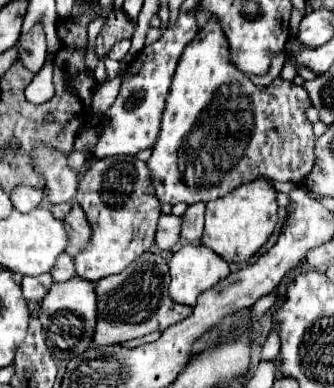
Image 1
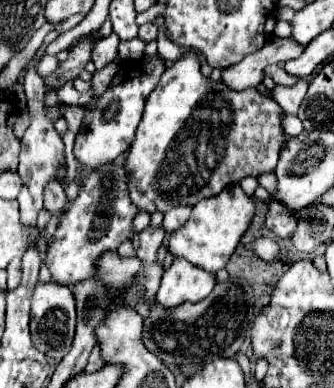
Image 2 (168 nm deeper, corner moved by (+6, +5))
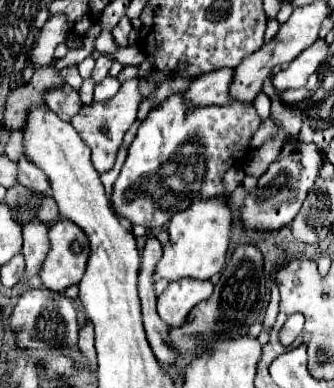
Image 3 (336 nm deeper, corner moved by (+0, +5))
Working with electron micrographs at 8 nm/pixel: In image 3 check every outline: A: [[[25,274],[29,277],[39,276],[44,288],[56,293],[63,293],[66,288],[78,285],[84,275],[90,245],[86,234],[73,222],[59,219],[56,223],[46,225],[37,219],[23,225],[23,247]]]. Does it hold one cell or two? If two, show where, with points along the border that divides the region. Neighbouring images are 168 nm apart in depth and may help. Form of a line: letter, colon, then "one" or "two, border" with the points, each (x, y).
A: two, border (48, 226), (46, 228), (46, 236), (49, 250), (41, 262), (37, 275)

